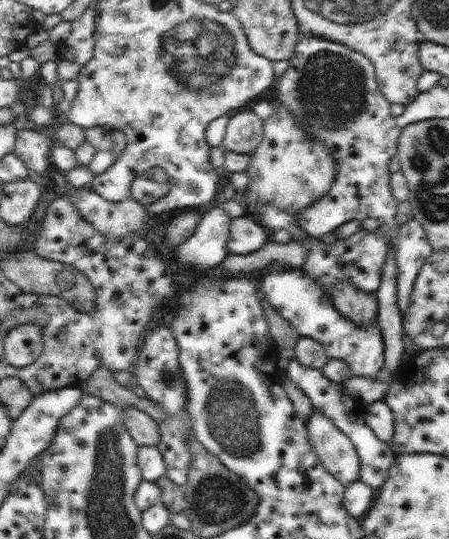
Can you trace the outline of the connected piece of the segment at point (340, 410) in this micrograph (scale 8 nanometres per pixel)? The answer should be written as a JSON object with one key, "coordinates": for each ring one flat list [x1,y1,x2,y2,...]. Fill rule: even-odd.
{"coordinates":[[293,358,284,372,311,399,313,411,323,412,330,417,336,427,353,443,360,459,361,481,372,488,382,487,395,461,396,453,389,444,381,442,381,439,377,438,371,427,367,425,366,406,363,402,345,393,342,384,327,378,321,368,303,366]]}

